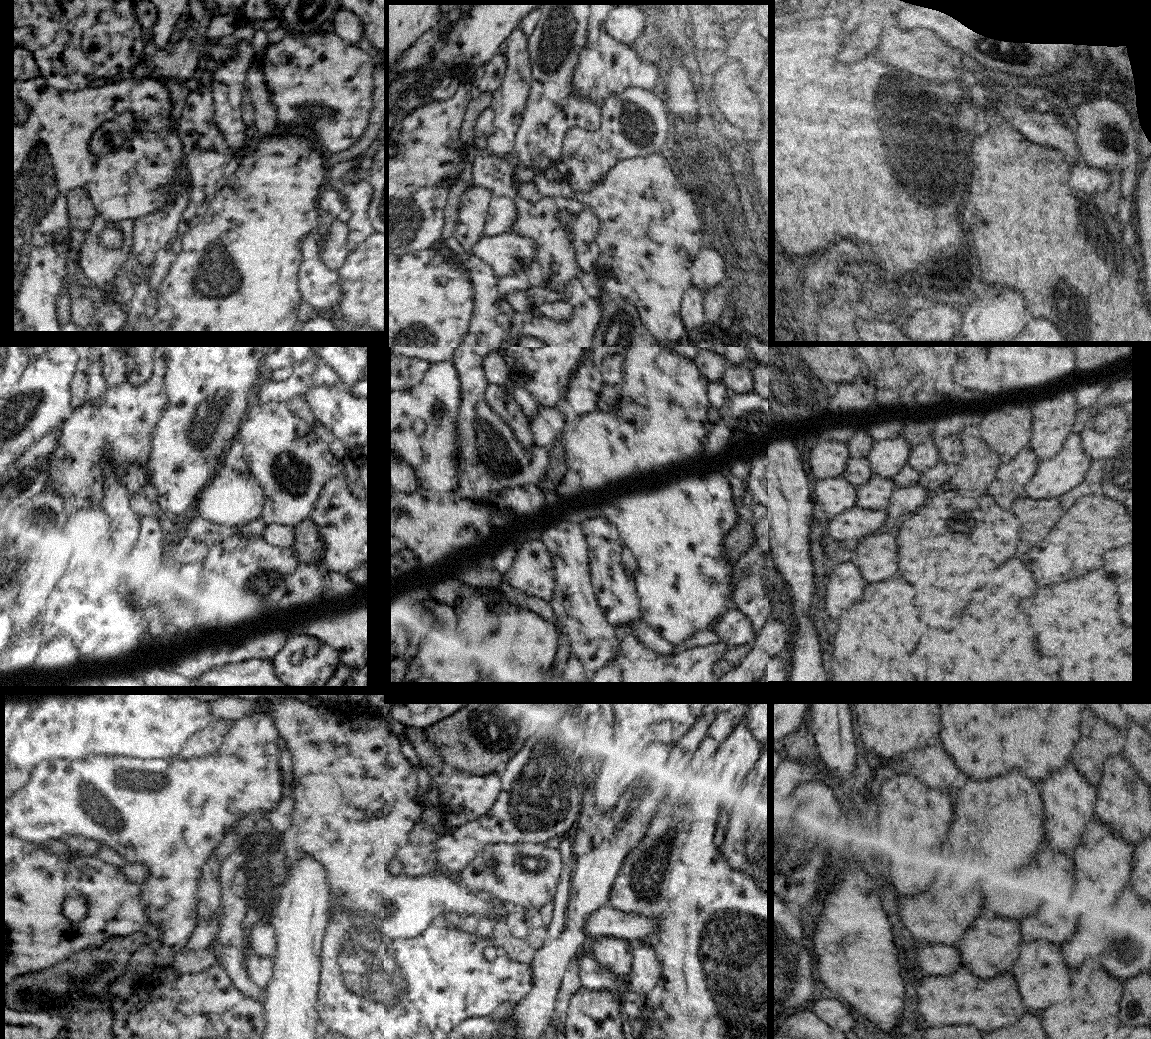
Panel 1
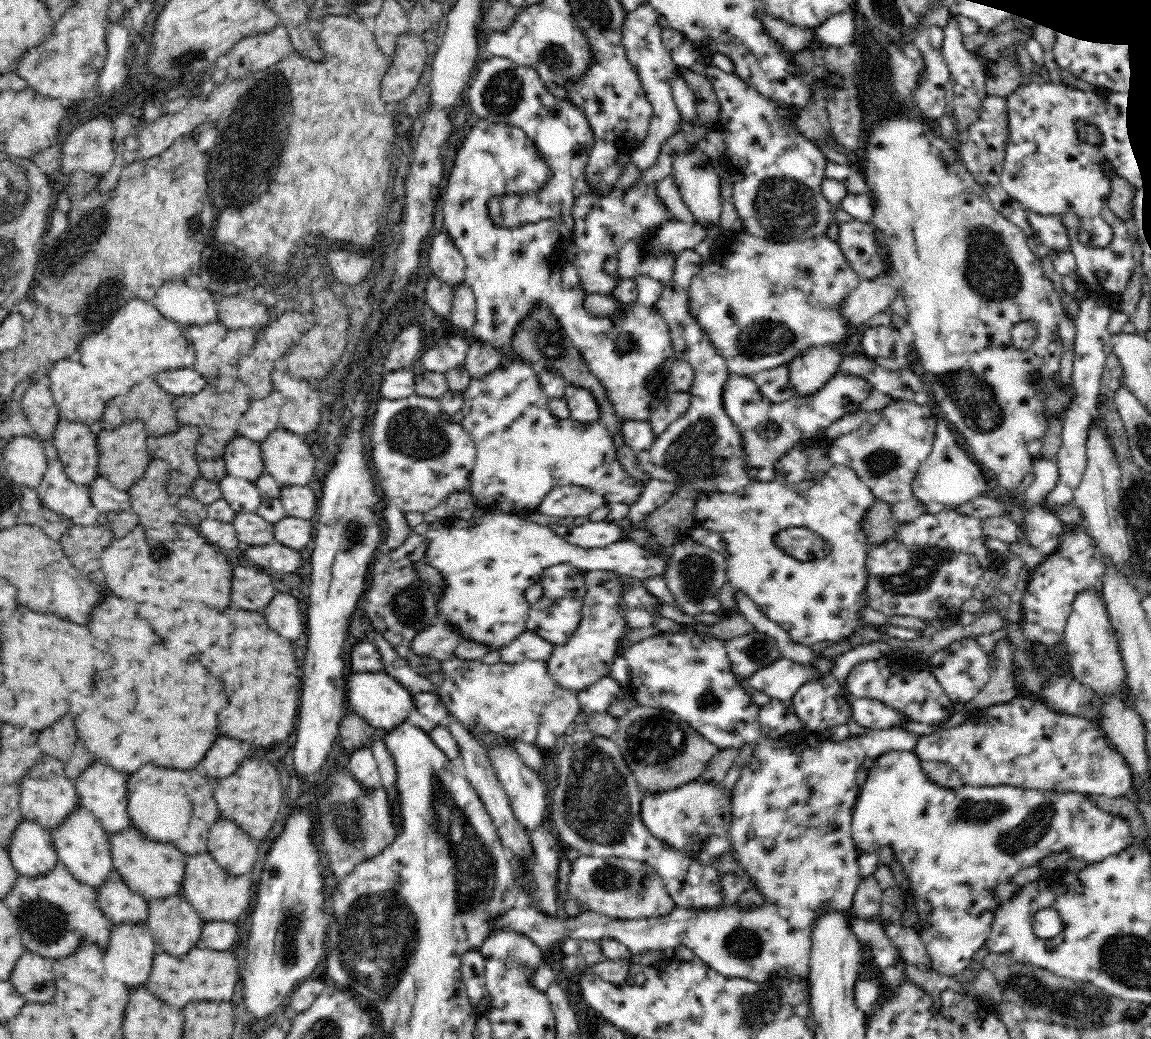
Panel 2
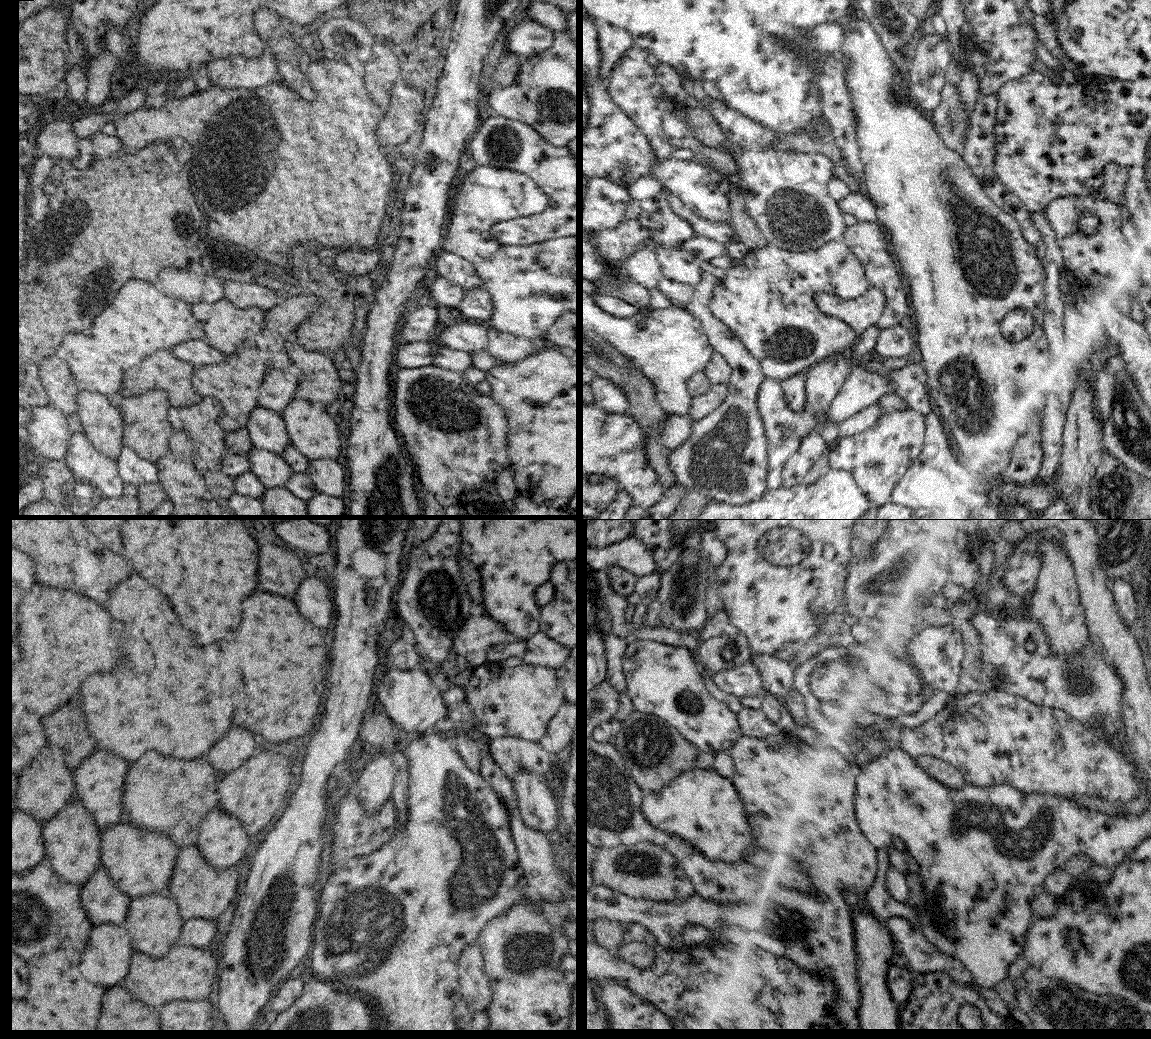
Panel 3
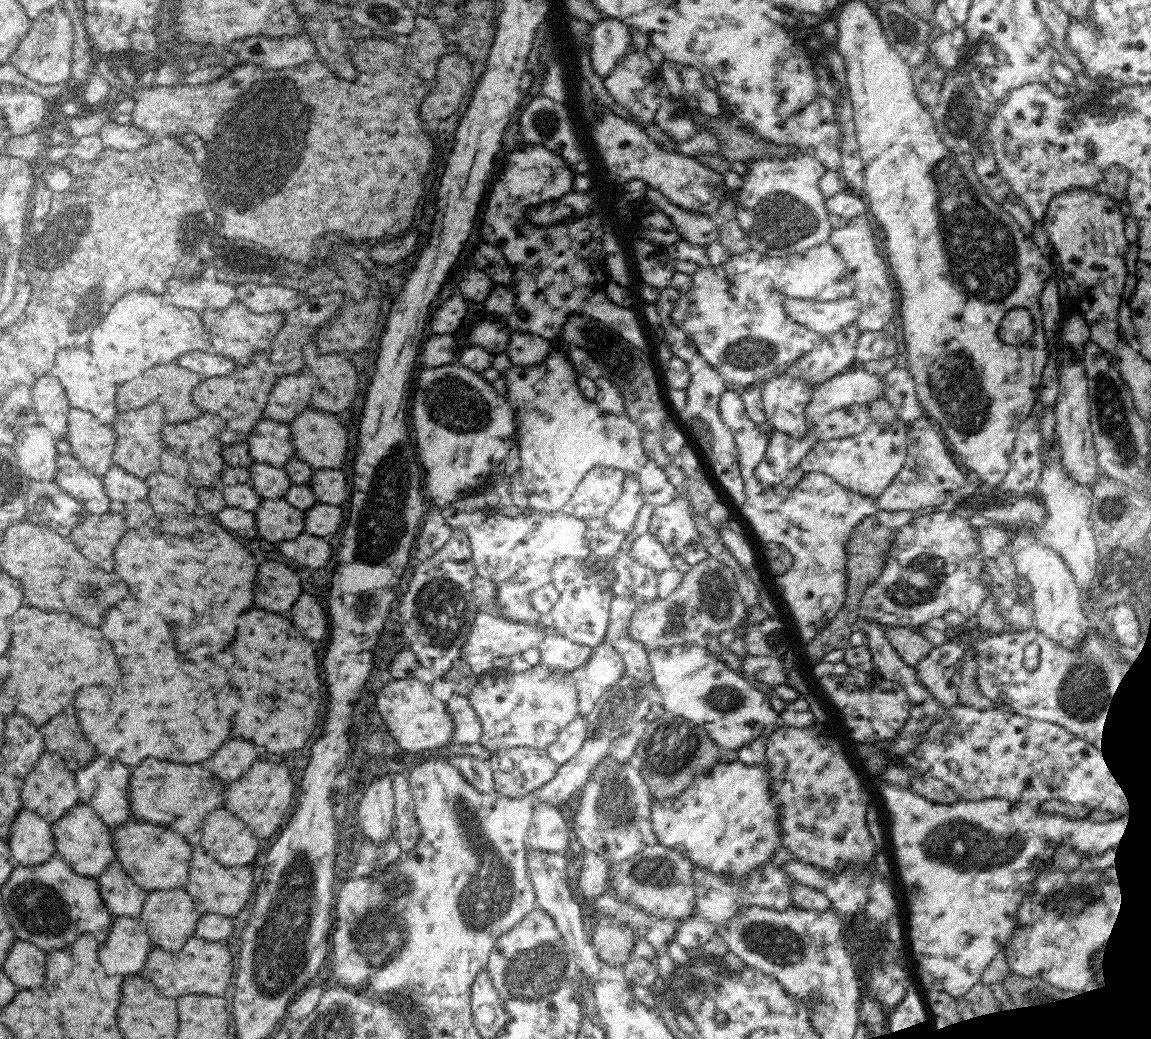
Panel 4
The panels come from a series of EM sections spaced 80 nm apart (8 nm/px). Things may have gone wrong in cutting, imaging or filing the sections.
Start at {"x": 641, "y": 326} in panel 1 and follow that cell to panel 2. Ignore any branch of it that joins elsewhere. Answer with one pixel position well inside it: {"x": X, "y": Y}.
{"x": 538, "y": 337}

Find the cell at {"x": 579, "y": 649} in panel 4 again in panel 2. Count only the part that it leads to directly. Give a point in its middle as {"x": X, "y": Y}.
{"x": 529, "y": 647}

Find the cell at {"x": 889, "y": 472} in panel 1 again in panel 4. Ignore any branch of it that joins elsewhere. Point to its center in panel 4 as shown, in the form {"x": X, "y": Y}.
{"x": 270, "y": 483}

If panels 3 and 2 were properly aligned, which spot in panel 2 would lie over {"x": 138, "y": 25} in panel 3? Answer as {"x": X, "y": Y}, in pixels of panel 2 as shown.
{"x": 170, "y": 20}

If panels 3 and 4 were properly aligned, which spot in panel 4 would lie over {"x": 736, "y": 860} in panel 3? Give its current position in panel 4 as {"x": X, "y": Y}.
{"x": 742, "y": 861}

